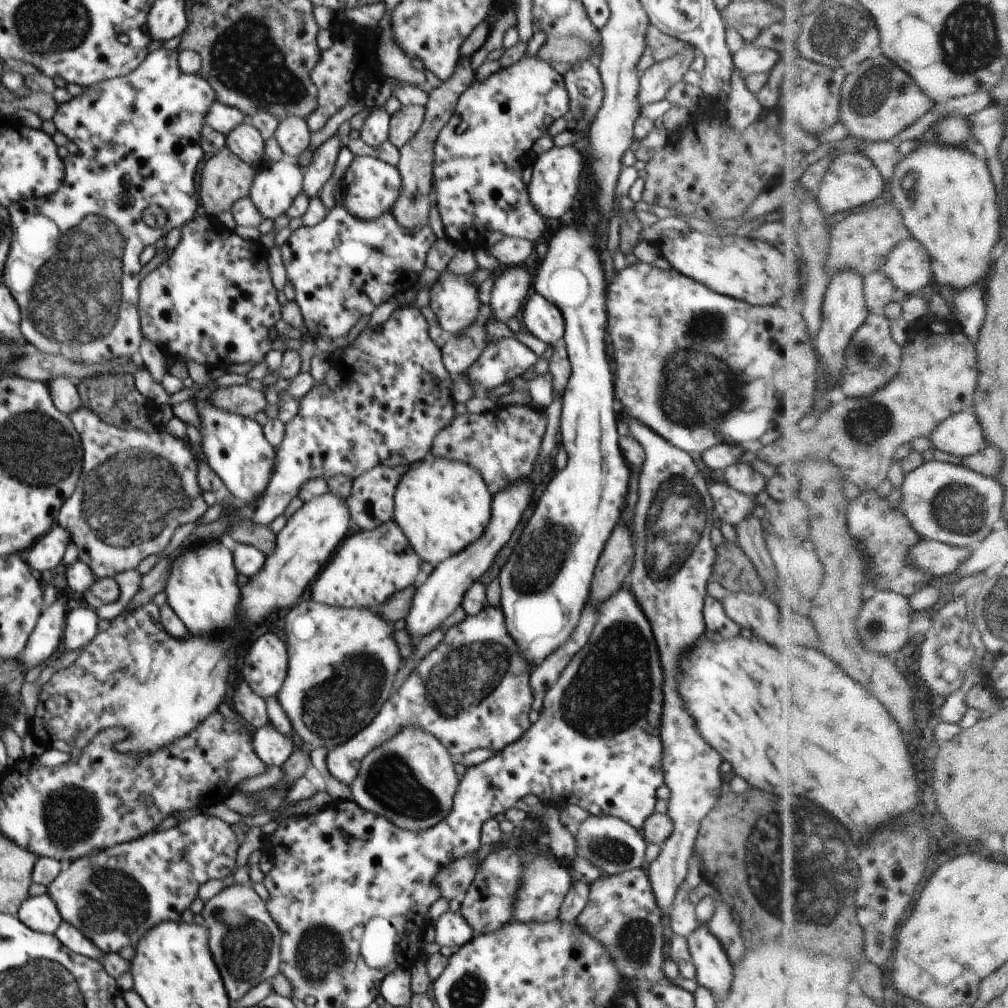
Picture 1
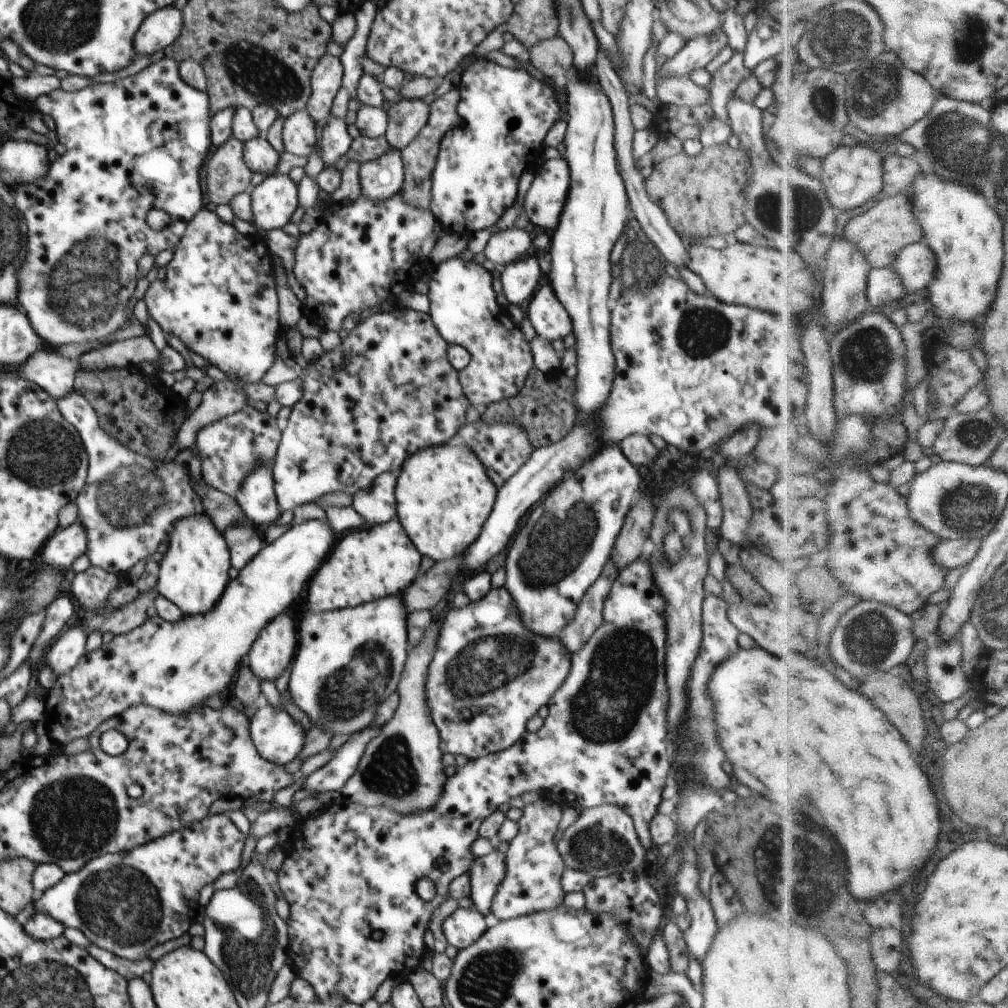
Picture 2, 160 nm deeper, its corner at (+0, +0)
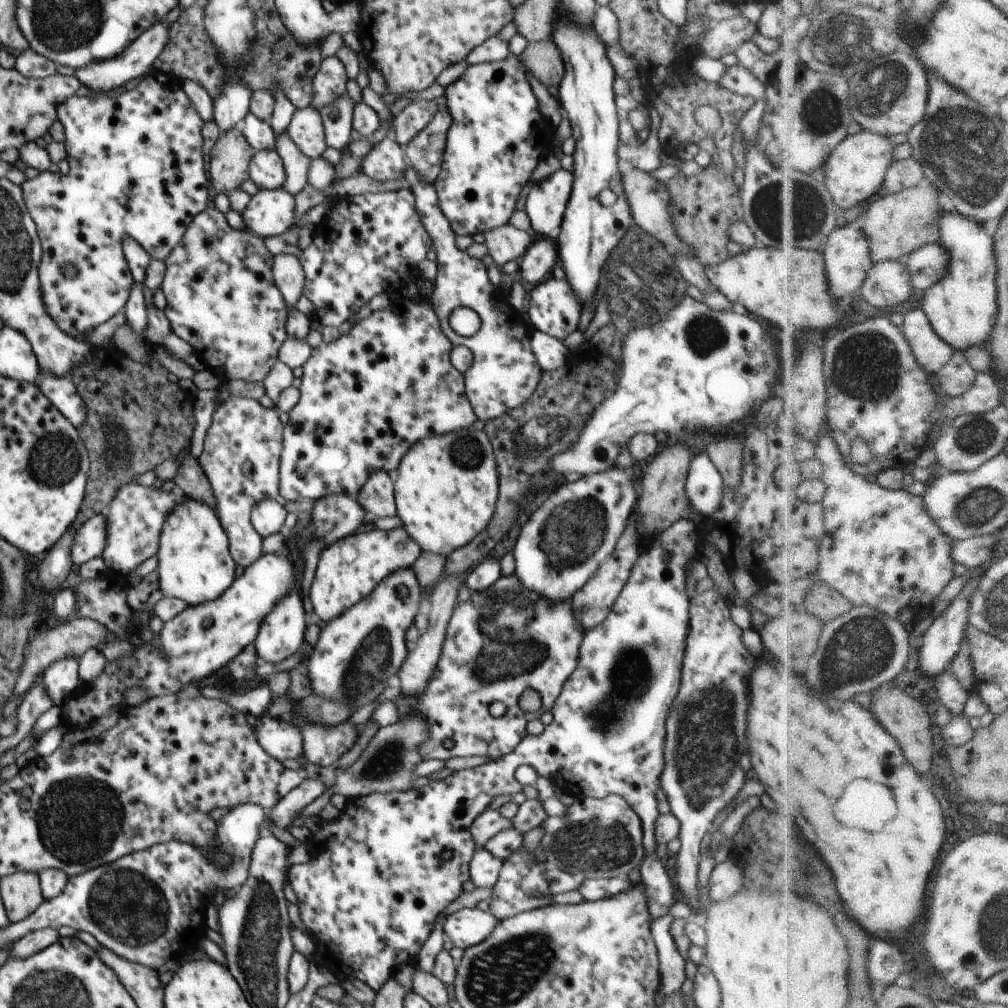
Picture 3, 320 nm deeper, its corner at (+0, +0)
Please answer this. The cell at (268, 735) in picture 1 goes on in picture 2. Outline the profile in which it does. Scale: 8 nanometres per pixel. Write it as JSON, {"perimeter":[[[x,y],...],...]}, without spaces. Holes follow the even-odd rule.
{"perimeter":[[[263,702],[249,717],[251,739],[262,758],[285,766],[300,755],[306,731],[286,710]]]}

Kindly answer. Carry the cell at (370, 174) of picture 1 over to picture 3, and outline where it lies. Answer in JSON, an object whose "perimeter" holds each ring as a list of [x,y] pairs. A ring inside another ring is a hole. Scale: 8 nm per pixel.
{"perimeter":[[[391,135],[373,144],[361,162],[364,175],[386,184],[389,180],[404,179],[407,165],[404,147]]]}

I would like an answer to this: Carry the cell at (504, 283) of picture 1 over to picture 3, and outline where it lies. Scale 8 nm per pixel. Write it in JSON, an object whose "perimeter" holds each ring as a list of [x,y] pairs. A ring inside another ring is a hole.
{"perimeter":[[[543,239],[532,243],[519,260],[518,278],[528,288],[542,282],[552,272],[554,265],[559,262],[559,252],[556,241]]]}

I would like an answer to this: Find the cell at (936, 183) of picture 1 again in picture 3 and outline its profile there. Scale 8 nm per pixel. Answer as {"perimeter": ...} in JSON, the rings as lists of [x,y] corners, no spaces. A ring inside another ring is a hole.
{"perimeter":[[[945,212],[945,217],[941,218],[942,240],[953,254],[953,264],[944,280],[926,292],[922,301],[922,308],[929,314],[931,323],[941,338],[946,341],[952,349],[966,352],[975,346],[983,346],[990,342],[992,332],[998,324],[1000,316],[1000,302],[998,302],[998,262],[994,254],[994,244],[996,240],[988,234],[988,227],[982,226],[979,222],[957,212]]]}

